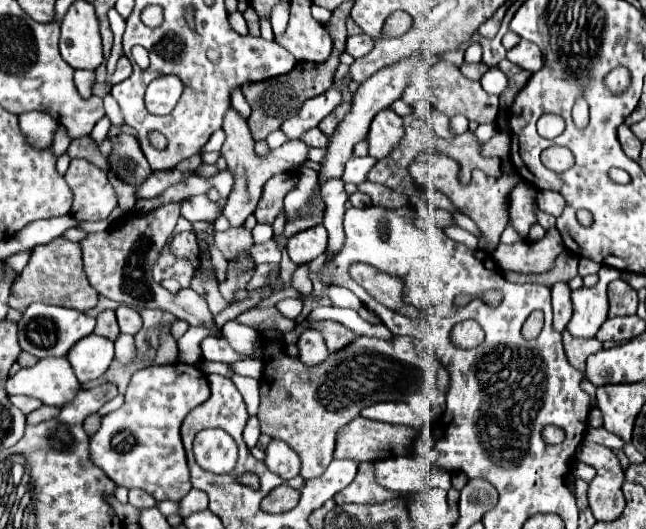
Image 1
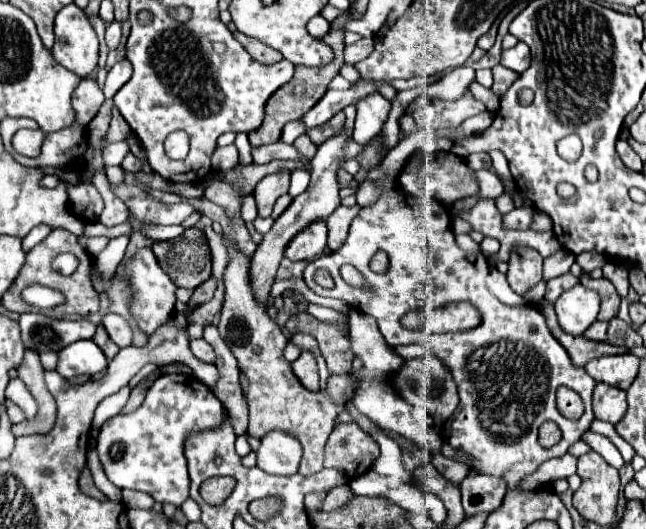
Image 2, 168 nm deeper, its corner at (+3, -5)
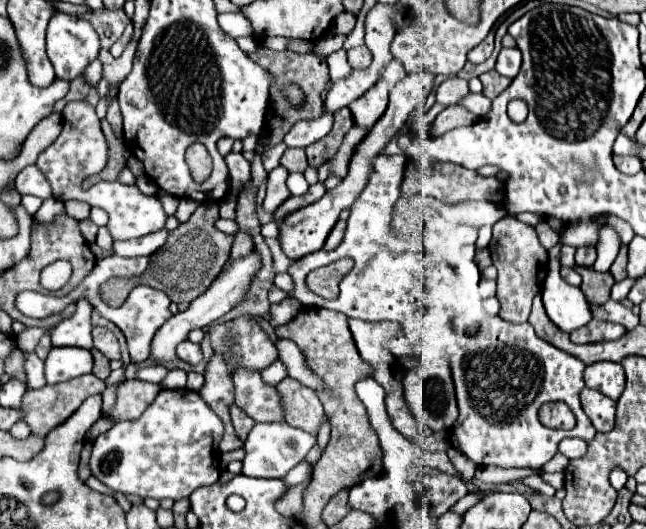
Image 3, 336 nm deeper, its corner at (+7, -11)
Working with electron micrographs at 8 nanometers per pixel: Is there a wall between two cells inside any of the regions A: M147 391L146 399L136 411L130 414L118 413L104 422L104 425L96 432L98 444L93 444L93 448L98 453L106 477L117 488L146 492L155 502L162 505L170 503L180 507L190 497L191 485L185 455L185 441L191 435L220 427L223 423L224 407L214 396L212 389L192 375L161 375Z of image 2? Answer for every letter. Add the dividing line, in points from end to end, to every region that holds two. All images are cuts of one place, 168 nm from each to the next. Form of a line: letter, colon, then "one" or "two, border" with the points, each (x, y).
A: one

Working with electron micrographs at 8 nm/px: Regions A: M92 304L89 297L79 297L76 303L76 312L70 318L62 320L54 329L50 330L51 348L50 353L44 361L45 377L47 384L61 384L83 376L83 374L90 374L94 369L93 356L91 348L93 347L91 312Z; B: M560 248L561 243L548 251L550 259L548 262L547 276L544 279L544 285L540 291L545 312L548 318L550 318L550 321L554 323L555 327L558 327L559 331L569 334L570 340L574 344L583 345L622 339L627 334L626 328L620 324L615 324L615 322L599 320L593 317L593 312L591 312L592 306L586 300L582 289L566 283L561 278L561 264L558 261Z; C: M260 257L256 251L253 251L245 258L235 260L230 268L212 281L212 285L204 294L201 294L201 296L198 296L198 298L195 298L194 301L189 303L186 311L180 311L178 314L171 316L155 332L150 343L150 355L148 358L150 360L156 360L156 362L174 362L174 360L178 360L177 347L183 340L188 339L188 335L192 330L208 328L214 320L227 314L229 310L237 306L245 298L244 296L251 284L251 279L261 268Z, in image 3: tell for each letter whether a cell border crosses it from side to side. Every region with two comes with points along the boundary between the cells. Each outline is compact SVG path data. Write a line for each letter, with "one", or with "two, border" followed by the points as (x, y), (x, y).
A: two, border (53, 347), (78, 346), (90, 350)
B: two, border (593, 317), (581, 326), (569, 335)
C: one

